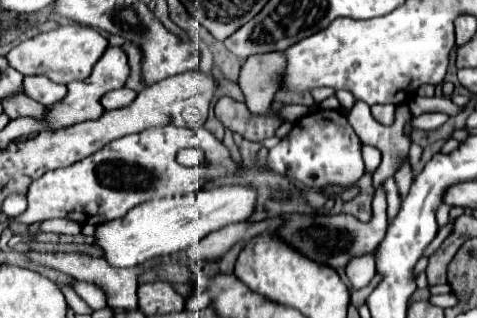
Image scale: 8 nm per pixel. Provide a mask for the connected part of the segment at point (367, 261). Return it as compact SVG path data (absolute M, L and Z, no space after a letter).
M373 255L357 257L357 259L349 261L349 269L345 269L345 271L353 285L353 291L359 291L359 289L367 287L371 283L371 279L375 277L375 259L373 259Z

